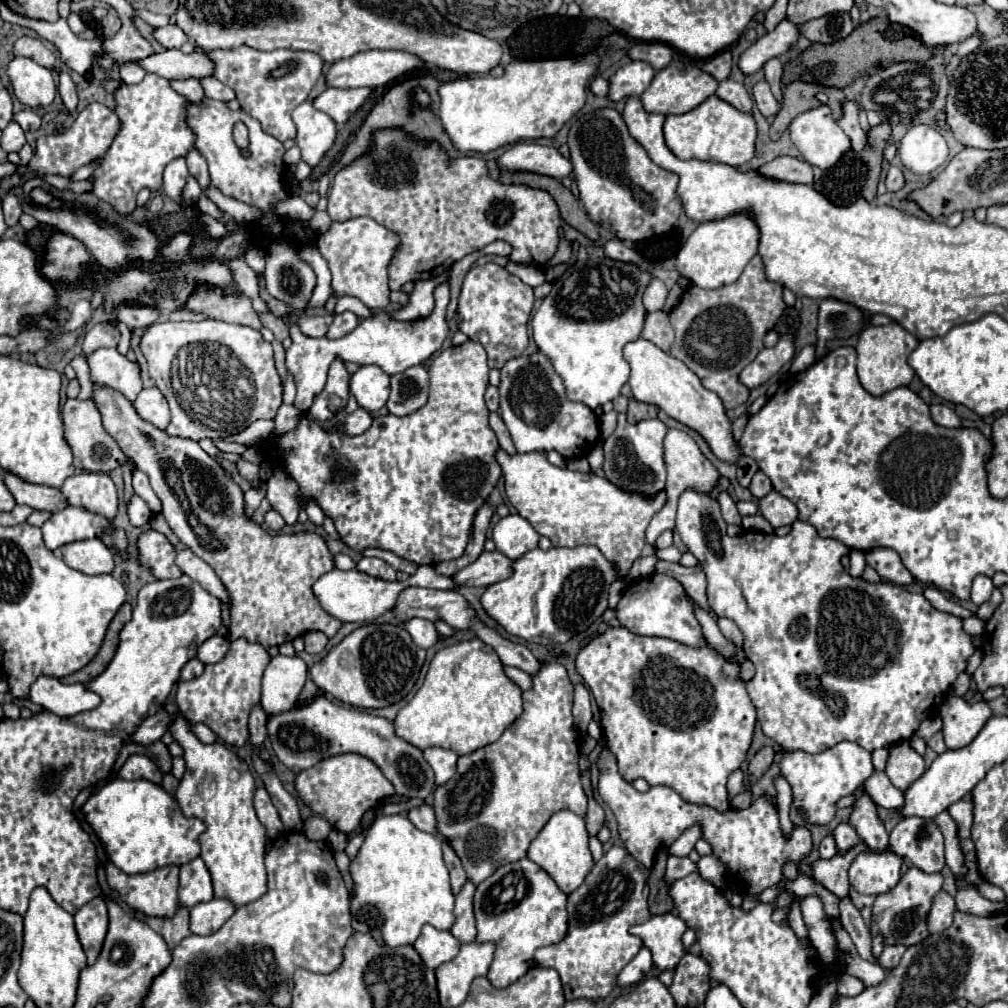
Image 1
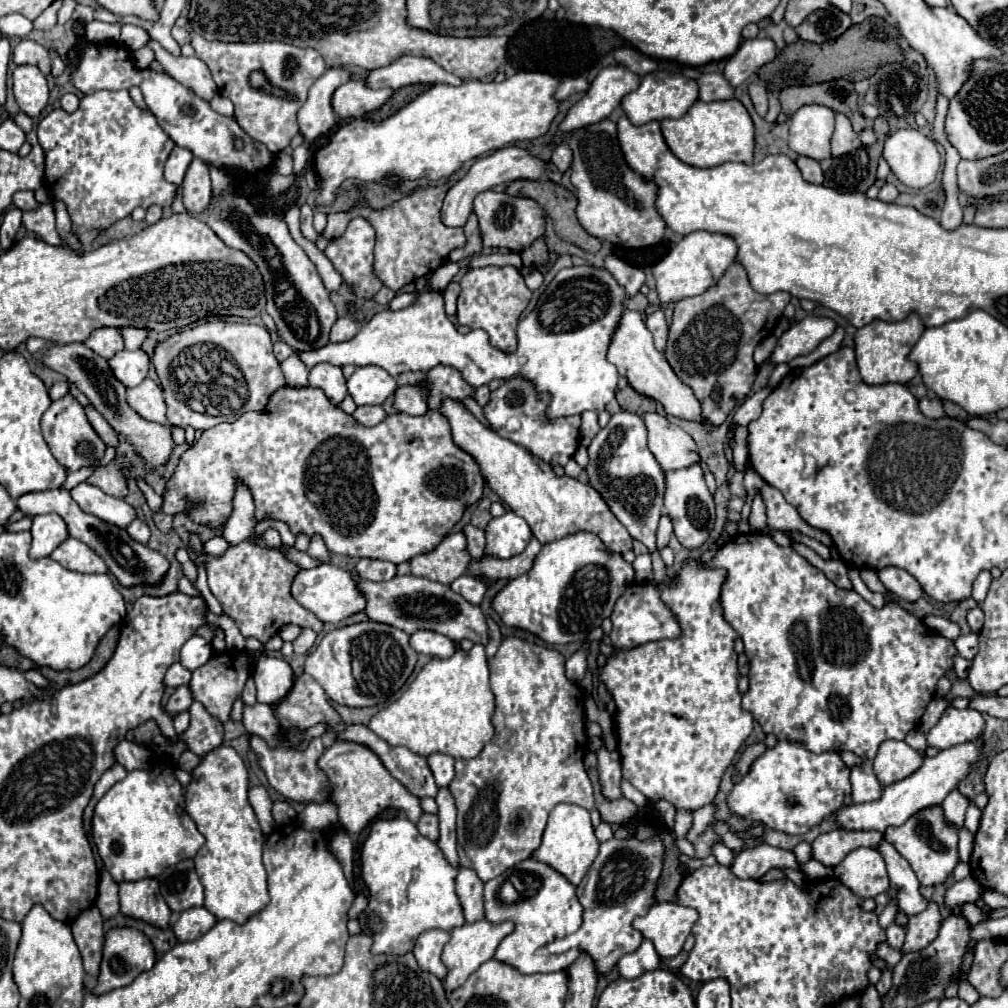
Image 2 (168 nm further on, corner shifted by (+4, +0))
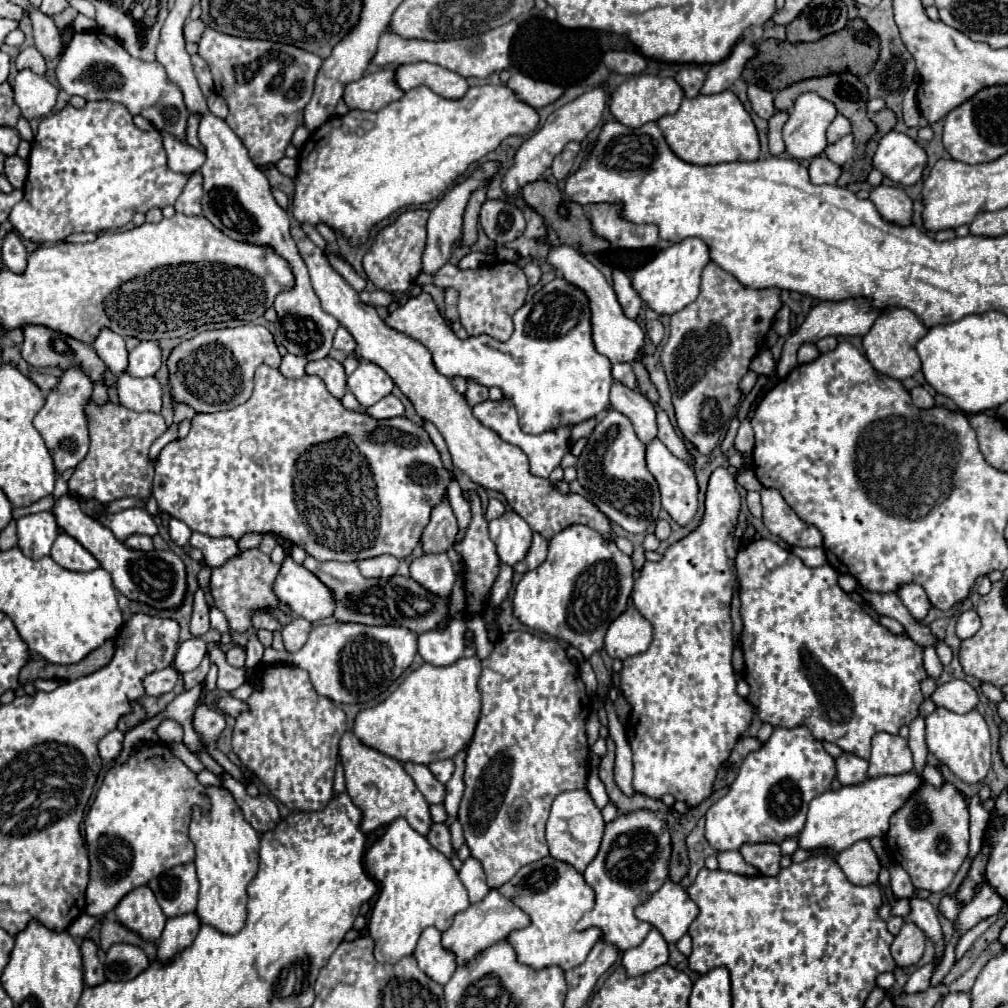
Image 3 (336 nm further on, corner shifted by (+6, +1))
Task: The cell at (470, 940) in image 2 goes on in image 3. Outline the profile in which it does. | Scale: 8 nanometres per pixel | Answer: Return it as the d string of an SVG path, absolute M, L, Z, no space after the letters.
M493 888L493 890L489 890L489 894L481 902L471 904L465 912L459 912L455 916L453 926L447 932L443 932L443 946L457 954L457 964L465 964L477 952L483 952L485 948L493 946L495 942L507 938L509 932L519 930L519 928L525 928L529 924L531 924L529 916L521 908L517 908L513 904L513 900L509 900L497 888Z

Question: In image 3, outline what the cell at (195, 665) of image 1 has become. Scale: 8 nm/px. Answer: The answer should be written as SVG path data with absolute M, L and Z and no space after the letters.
M163 668L163 670L157 670L153 674L147 674L143 678L143 688L145 688L147 696L159 698L159 696L171 692L175 682L177 682L177 672L173 668Z

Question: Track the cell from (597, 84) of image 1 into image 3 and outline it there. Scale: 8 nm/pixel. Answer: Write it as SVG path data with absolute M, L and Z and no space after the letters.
M515 72L511 74L509 82L507 82L507 88L511 88L515 92L515 96L529 104L531 108L543 108L551 102L555 102L561 94L563 94L563 88L555 86L555 84L549 84L549 82L541 82L541 80L533 80L521 72Z

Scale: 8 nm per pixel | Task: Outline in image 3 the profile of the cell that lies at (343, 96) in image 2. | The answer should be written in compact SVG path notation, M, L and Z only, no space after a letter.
M385 68L375 74L365 74L361 80L351 82L345 88L343 100L349 108L377 112L403 96L403 90L395 82L395 70Z

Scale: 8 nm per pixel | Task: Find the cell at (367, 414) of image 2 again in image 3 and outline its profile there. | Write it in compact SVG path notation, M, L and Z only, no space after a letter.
M389 394L383 400L379 400L377 404L373 404L371 408L367 408L367 414L371 414L377 420L395 418L395 416L403 416L405 414L405 406L401 404L401 400L397 396Z

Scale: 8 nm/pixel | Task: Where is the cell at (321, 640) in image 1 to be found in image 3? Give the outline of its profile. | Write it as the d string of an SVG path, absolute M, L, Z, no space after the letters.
M295 618L291 624L283 626L283 644L285 644L285 650L287 652L297 652L307 636L309 636L309 630L311 630L311 622L307 622L305 618Z

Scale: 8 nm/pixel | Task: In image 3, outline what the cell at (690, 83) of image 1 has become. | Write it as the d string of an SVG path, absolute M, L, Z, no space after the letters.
M641 74L641 76L633 76L629 80L625 80L623 84L619 84L613 92L611 92L611 102L609 102L609 110L615 116L617 122L629 126L629 128L639 128L647 122L659 120L665 114L675 114L679 110L679 104L683 100L683 90L681 86L669 78L661 80L657 76L649 76L649 74Z

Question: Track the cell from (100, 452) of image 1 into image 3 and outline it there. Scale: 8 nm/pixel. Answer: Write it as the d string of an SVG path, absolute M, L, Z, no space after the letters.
M73 366L67 368L63 378L59 380L57 388L51 390L51 394L45 400L45 406L37 412L33 424L39 430L39 434L45 440L45 446L53 458L53 464L57 462L57 474L63 474L67 468L75 468L89 450L89 434L87 434L87 420L83 414L83 408L87 400L91 398L93 382L81 368Z

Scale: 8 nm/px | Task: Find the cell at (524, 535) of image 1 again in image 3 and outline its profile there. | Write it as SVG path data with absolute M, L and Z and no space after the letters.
M507 510L503 516L489 522L489 538L497 546L497 554L503 564L517 564L527 556L531 544L529 524L513 510Z

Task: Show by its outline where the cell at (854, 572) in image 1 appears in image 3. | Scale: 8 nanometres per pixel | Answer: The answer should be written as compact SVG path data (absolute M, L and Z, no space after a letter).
M881 616L879 618L879 622L891 632L891 634L897 634L897 636L907 636L907 630L897 622L897 620L893 620L893 618L885 618L885 616Z

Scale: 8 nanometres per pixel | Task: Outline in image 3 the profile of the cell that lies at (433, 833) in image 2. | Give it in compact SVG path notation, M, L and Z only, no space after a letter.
M433 824L431 832L427 834L427 840L431 842L433 848L437 848L441 854L445 854L447 858L451 858L455 854L453 846L451 846L451 836L449 836L449 828L445 824Z

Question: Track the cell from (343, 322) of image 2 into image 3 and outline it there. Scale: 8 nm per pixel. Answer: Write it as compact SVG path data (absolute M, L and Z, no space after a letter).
M339 326L339 330L337 330L337 334L335 334L335 340L333 340L333 348L337 348L337 350L341 350L343 354L353 354L355 352L355 338L343 328L343 326Z

